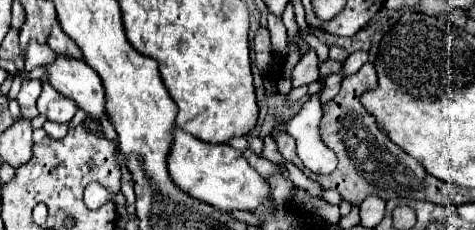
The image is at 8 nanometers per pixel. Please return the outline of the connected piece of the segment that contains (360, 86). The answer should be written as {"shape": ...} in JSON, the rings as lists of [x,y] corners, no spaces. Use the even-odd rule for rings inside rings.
{"shape":[[[364,64],[360,68],[360,72],[356,72],[354,76],[342,78],[342,88],[340,92],[326,104],[322,104],[324,116],[320,120],[320,136],[322,142],[336,152],[338,156],[338,168],[328,174],[328,176],[320,176],[310,172],[302,160],[296,154],[296,142],[292,136],[288,136],[286,132],[274,130],[272,136],[278,144],[280,154],[292,162],[294,166],[298,166],[310,180],[316,180],[320,186],[324,188],[336,188],[342,198],[350,204],[360,204],[366,196],[380,196],[384,200],[402,196],[402,198],[416,198],[416,200],[426,200],[426,202],[438,202],[442,204],[442,190],[440,190],[440,182],[438,178],[426,174],[426,170],[422,168],[420,162],[416,162],[410,154],[406,154],[400,146],[396,146],[390,138],[386,138],[384,132],[378,130],[376,120],[372,114],[366,112],[366,108],[360,104],[360,96],[364,90],[374,88],[376,86],[376,70],[372,64]]]}

